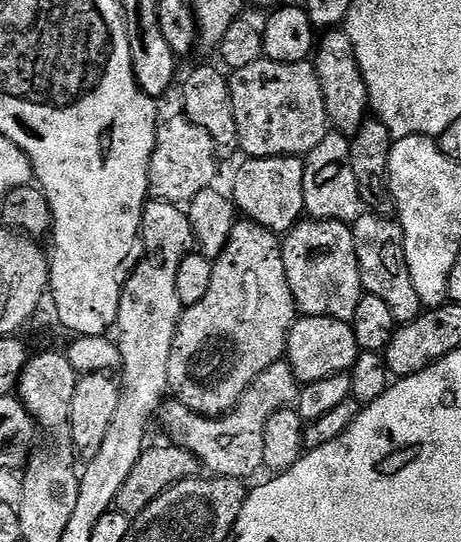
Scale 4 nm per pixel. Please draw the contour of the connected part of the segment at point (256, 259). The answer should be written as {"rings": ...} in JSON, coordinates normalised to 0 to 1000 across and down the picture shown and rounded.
{"rings":[[[538,408],[514,410],[501,423],[501,437],[484,459],[484,467],[462,480],[458,528],[449,531],[449,542],[443,544],[440,555],[432,555],[432,563],[414,563],[395,572],[393,590],[384,596],[384,620],[371,637],[371,666],[362,673],[362,688],[367,690],[367,721],[373,727],[384,727],[377,729],[382,742],[393,744],[406,755],[456,769],[495,766],[523,738],[527,725],[553,703],[553,696],[562,696],[562,688],[570,688],[570,681],[579,681],[579,673],[597,673],[618,662],[618,638],[623,637],[627,609],[636,605],[636,594],[649,587],[649,576],[640,548],[631,541],[631,526],[623,518],[623,496],[614,496],[610,450],[612,443],[603,435],[594,434],[590,426],[570,423],[562,413]]]}

